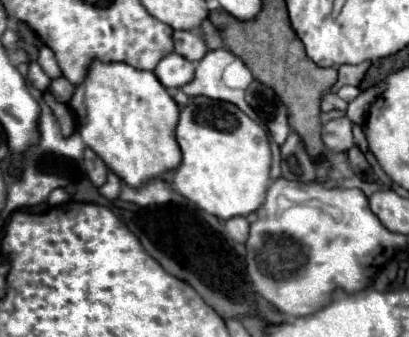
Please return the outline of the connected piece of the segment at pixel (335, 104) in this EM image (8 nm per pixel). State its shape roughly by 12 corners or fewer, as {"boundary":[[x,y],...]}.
{"boundary":[[334,92],[322,96],[322,112],[346,110],[346,102]]}

